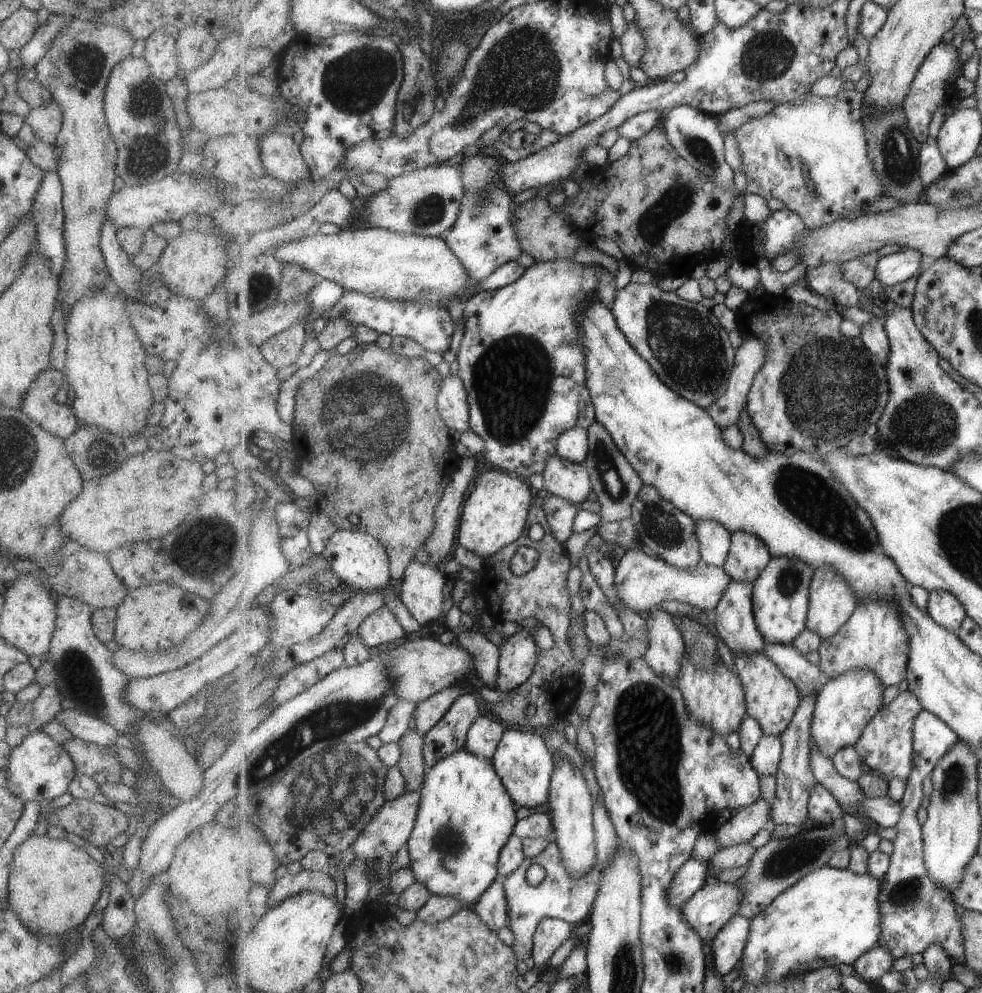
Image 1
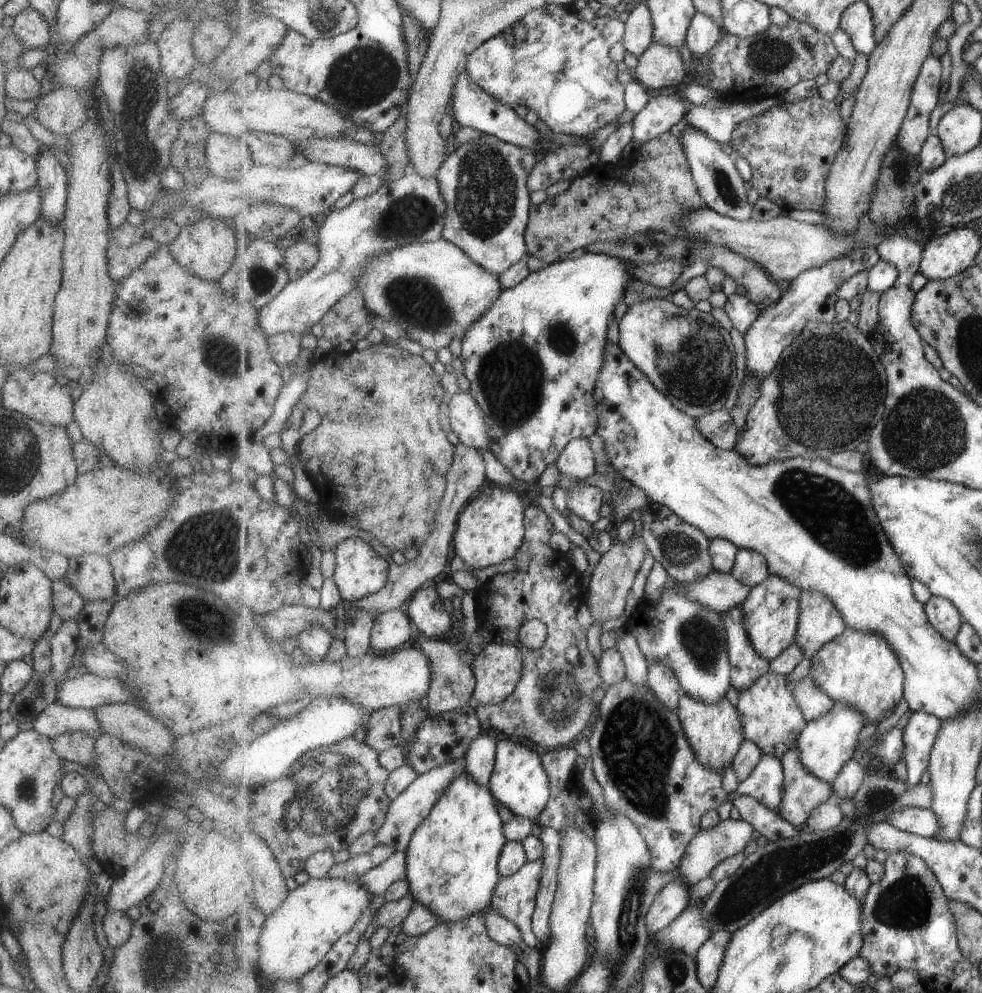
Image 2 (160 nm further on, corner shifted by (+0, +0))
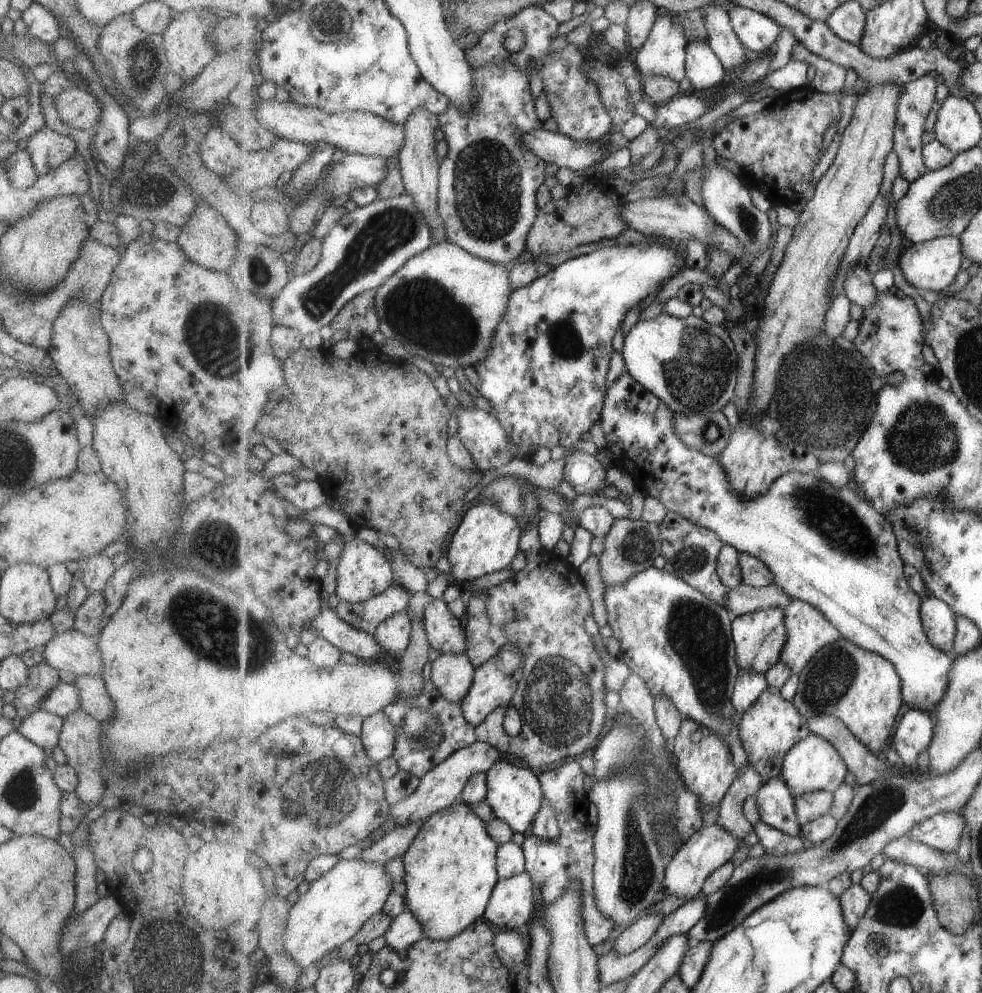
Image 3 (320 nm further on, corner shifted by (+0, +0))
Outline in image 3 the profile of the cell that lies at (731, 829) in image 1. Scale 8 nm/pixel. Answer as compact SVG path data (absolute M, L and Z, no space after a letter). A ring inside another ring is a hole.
M717 824L705 825L694 832L667 863L664 896L673 895L679 898L694 899L699 892L702 892L707 878L733 858L733 854L737 852L741 843L742 840L739 837Z

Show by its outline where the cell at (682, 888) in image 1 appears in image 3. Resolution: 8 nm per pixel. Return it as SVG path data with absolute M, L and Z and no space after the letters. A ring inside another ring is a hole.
M643 915L630 926L619 931L615 936L615 949L620 955L628 955L629 953L639 950L644 944L647 944L651 937L657 932L662 925L666 916Z

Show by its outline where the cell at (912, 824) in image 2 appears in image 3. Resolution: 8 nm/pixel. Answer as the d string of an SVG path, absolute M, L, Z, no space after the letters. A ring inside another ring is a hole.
M947 811L917 823L910 830L909 836L914 841L925 843L934 849L957 854L965 829L964 816Z

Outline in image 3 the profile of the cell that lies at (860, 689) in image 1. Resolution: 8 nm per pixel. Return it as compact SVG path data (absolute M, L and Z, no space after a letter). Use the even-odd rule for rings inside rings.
M810 734L788 752L780 777L787 783L794 798L797 799L805 793L815 791L834 793L845 782L849 771L846 760L840 750L835 748L833 742L822 736Z

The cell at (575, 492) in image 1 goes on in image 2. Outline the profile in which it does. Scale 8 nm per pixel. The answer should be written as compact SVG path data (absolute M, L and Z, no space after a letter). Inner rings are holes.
M578 481L578 484L571 490L567 500L569 510L590 524L601 518L601 508L607 501L606 494L598 487Z

